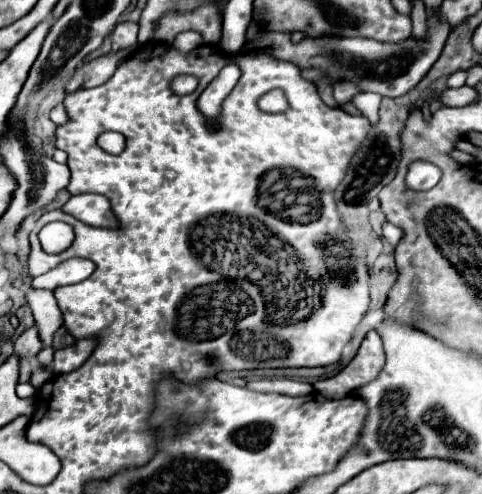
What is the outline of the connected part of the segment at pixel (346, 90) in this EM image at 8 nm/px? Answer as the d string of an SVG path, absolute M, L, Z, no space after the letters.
M340 80L334 84L333 95L339 106L343 106L345 102L351 101L360 92L361 90L358 86L350 81Z

